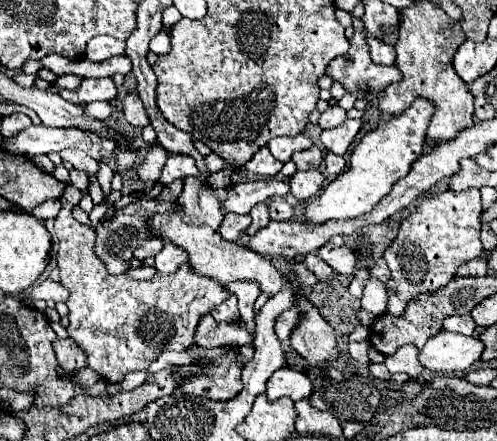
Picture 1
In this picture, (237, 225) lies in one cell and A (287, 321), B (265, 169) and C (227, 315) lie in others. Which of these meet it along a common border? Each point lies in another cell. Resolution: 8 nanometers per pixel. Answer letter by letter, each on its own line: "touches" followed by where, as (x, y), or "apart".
A: apart
B: apart
C: apart

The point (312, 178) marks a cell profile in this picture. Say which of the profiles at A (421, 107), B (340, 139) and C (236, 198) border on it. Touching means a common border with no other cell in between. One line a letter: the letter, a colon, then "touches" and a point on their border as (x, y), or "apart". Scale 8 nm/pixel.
A: touches (314, 197)
B: apart
C: touches (289, 187)

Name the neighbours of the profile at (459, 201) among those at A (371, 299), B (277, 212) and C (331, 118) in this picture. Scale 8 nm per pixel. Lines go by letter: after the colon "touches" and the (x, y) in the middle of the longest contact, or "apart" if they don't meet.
A: touches (386, 298)
B: apart
C: apart

